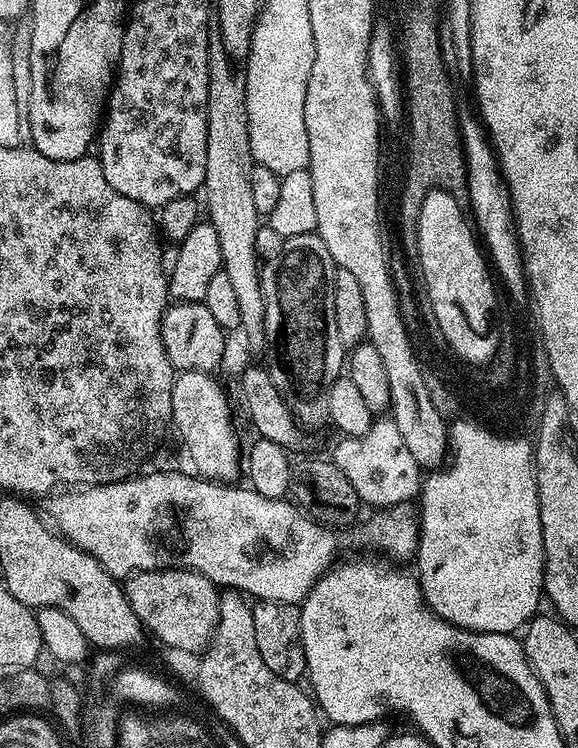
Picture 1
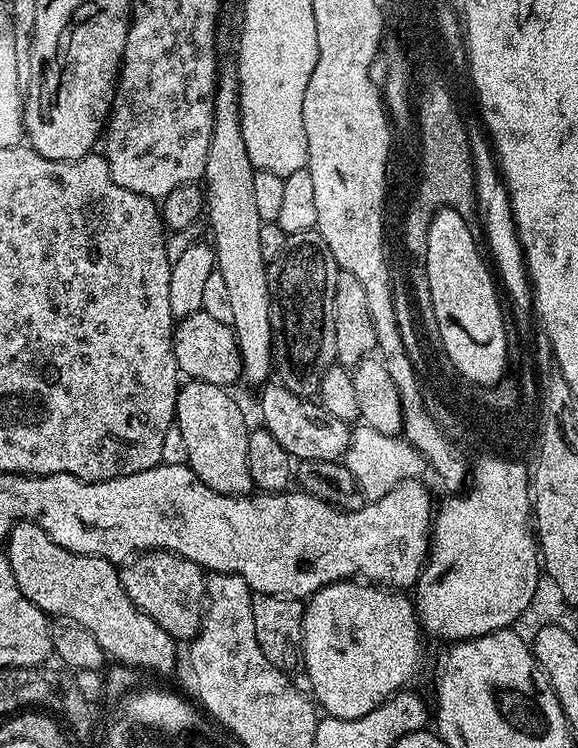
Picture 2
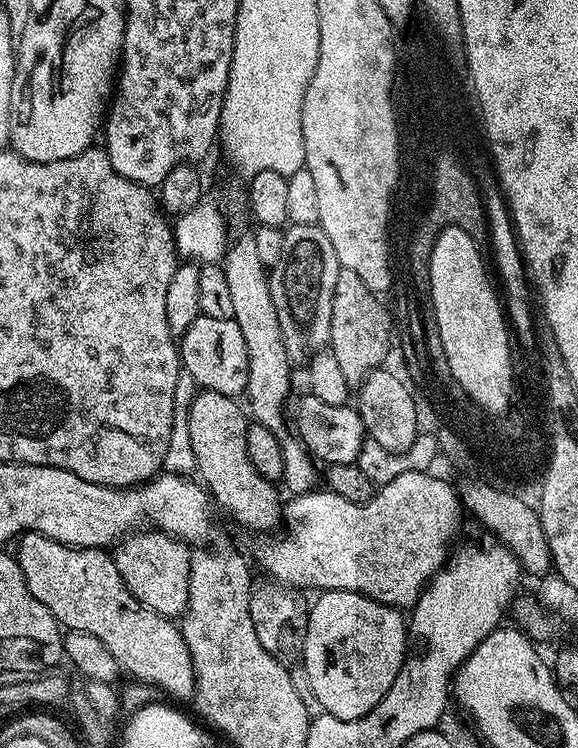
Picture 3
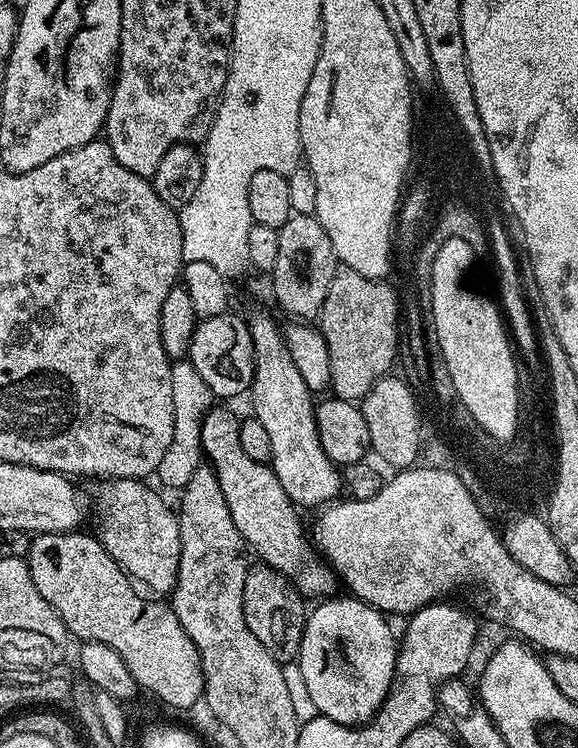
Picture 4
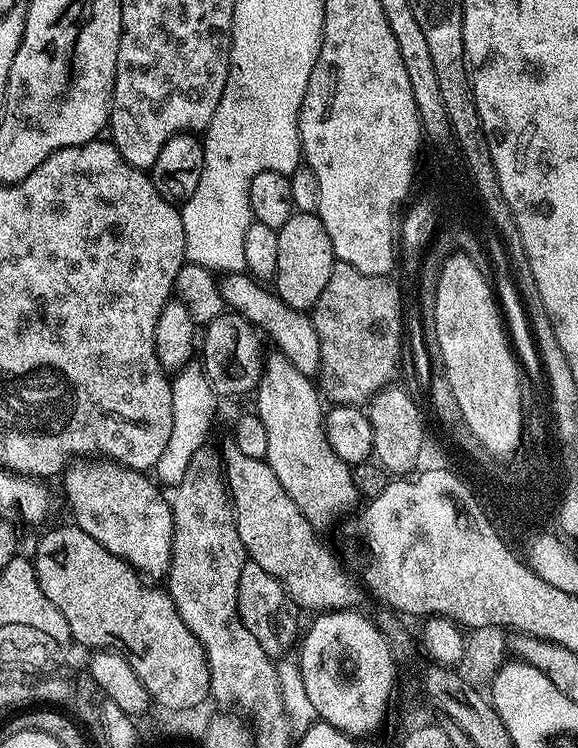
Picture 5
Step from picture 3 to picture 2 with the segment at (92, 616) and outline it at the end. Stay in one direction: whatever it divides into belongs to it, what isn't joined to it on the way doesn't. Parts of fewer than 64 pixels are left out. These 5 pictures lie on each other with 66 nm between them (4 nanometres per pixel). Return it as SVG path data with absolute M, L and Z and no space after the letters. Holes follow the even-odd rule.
M21 520L6 541L6 555L18 590L46 614L82 626L94 634L98 646L113 661L148 672L176 668L177 641L150 614L138 610L120 584L117 565L97 556L74 554L55 544L37 524ZM53 612L53 613L52 613ZM113 656L113 657L112 657Z

